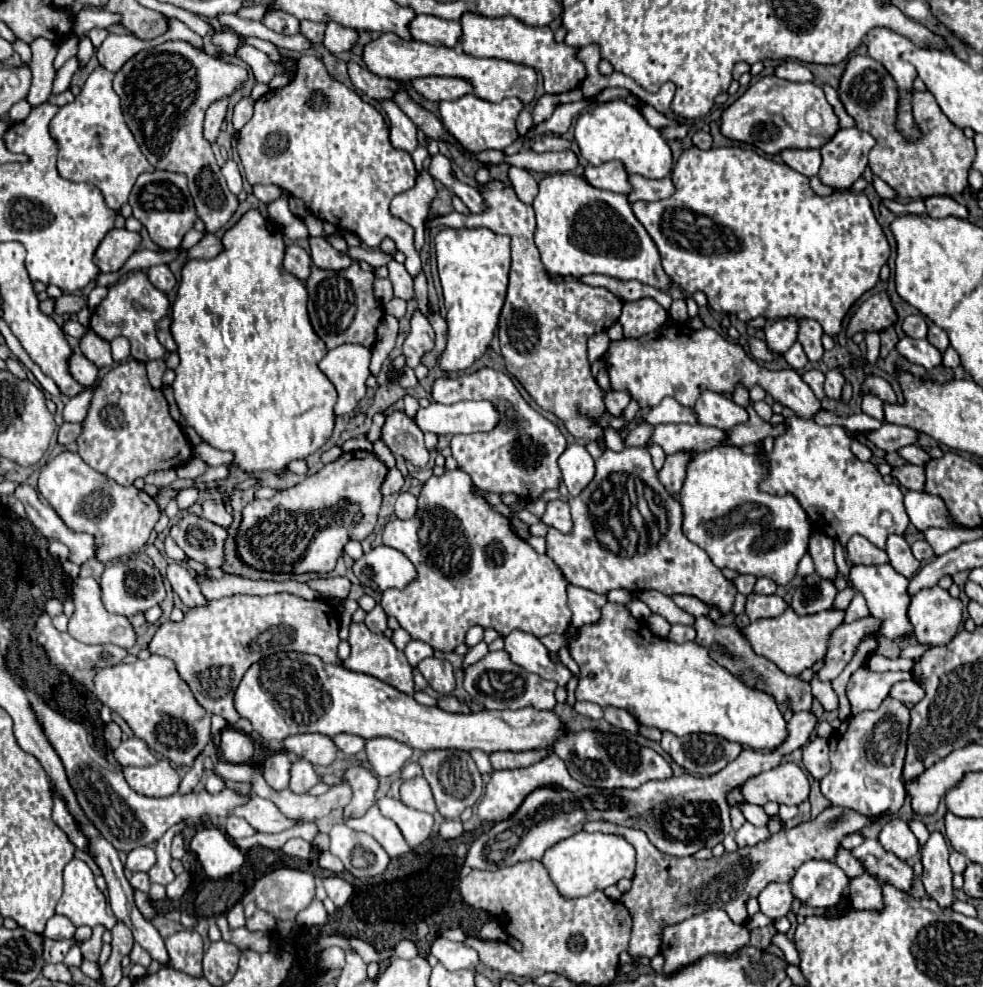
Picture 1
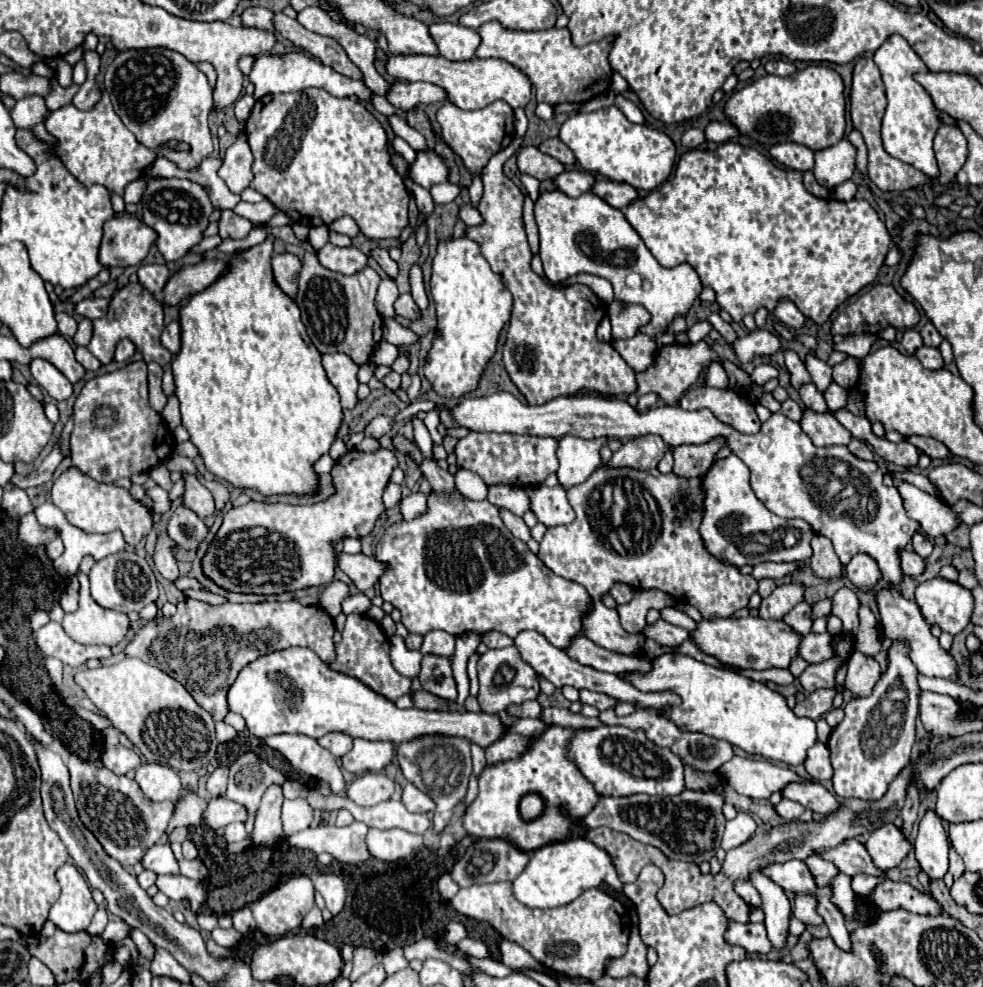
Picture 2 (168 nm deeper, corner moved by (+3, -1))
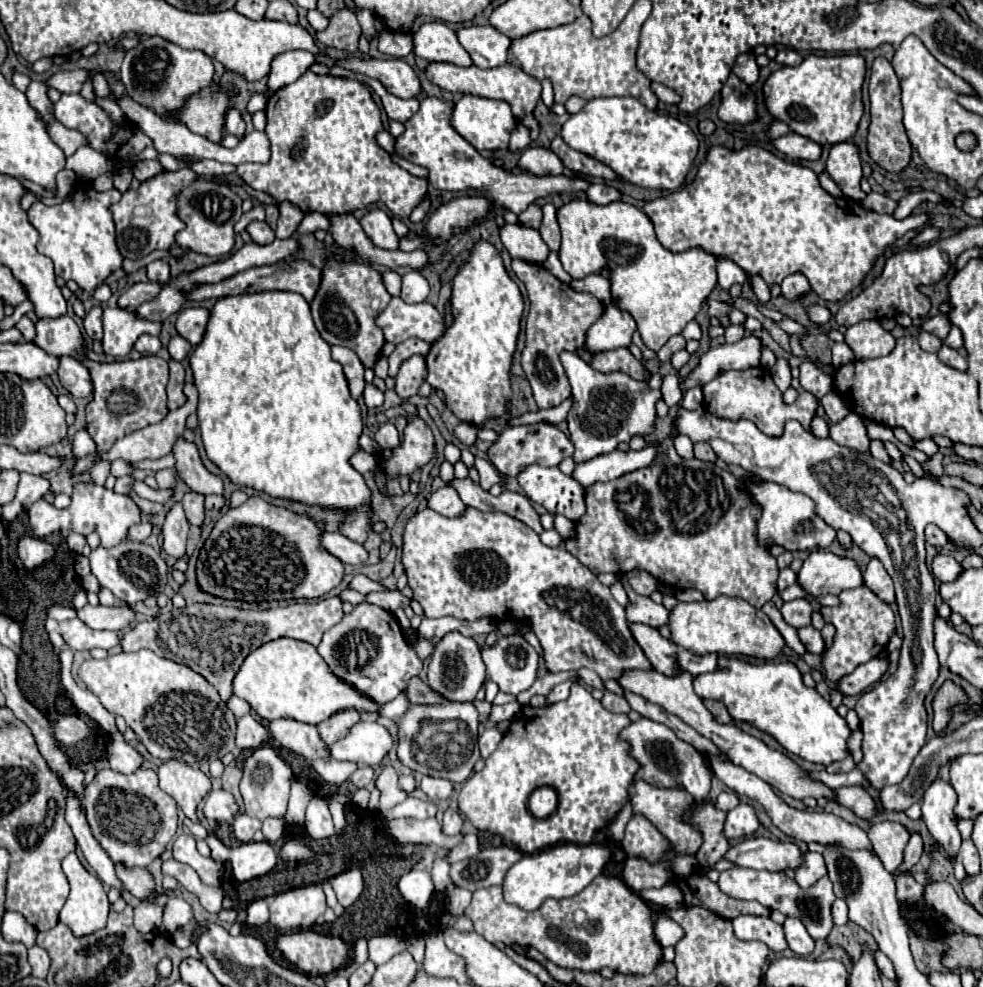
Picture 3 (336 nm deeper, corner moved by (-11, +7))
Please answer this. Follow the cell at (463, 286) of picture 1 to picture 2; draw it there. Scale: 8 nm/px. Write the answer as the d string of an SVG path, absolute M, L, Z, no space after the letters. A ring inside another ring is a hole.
M470 238L438 242L432 264L430 294L438 314L438 336L434 336L424 376L440 396L458 398L476 388L486 362L496 352L498 334L510 320L512 294L504 286L502 276L492 272L480 246Z

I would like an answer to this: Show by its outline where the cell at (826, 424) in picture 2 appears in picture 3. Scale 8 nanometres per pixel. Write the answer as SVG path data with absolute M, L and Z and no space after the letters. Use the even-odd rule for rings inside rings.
M848 414L838 424L830 424L830 438L836 444L846 446L846 448L856 450L856 452L868 452L868 448L870 448L870 440L866 436L864 422L856 414Z

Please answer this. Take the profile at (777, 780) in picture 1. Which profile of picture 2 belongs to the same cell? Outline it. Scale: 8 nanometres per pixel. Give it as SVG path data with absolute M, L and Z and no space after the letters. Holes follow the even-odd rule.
M792 782L782 790L782 796L824 816L838 808L838 798L816 782Z

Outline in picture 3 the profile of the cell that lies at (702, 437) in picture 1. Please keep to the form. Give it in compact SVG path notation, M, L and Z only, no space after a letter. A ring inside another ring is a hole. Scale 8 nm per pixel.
M658 444L646 446L640 452L608 452L606 456L596 456L594 460L576 464L572 476L582 484L582 488L590 488L590 484L596 482L608 482L616 480L618 476L624 476L626 472L634 472L638 468L646 468L652 464L652 460L658 456Z

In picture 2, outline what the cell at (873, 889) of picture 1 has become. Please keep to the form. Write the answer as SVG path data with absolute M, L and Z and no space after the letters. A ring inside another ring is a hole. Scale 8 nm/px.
M884 880L876 884L876 888L870 894L870 900L880 910L894 910L894 908L906 908L916 914L940 914L942 908L926 894L920 894L916 888L912 888L906 882L892 882Z

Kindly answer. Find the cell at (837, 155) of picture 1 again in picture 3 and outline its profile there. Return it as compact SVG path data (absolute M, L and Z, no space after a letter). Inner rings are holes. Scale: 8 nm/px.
M850 142L834 144L830 148L830 178L840 186L844 196L860 200L866 194L860 190L862 166L858 148Z

